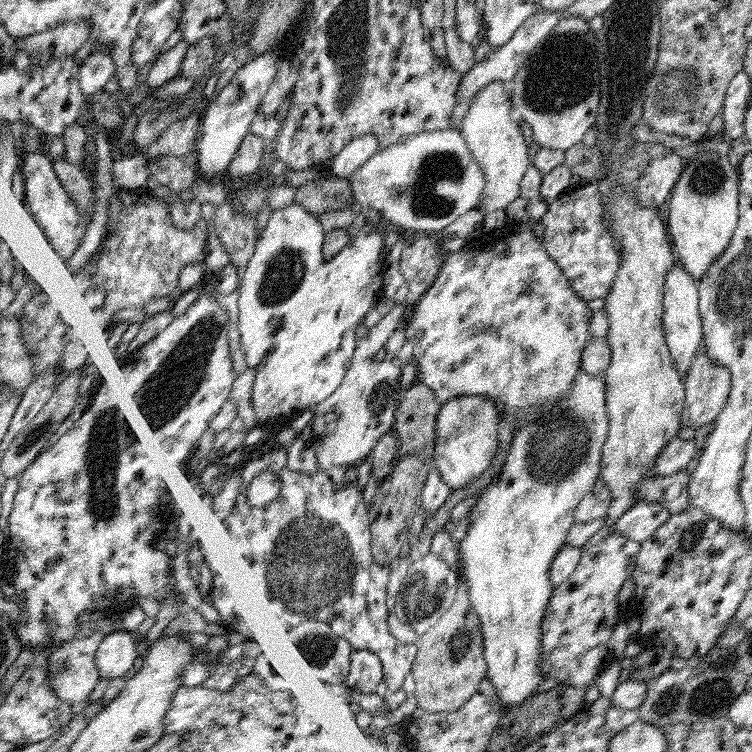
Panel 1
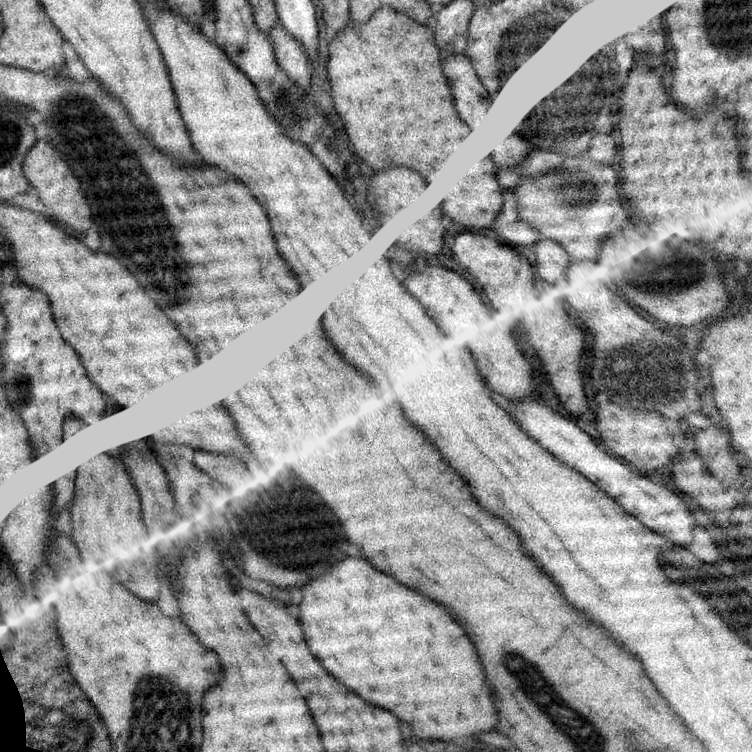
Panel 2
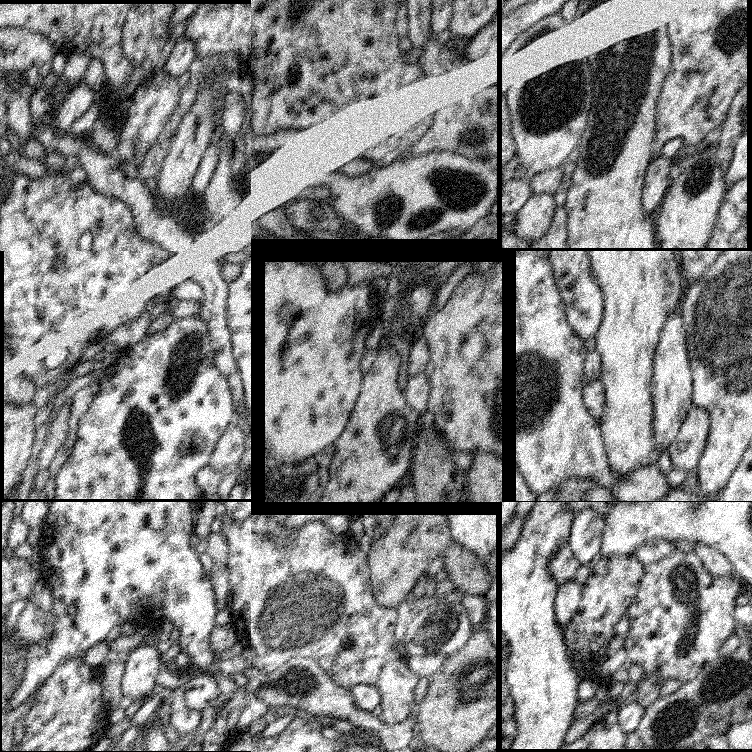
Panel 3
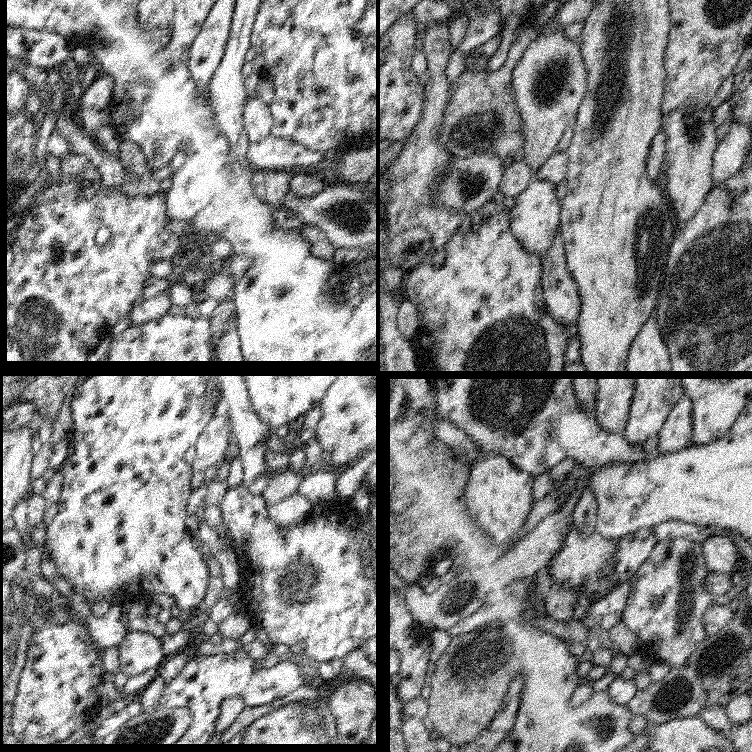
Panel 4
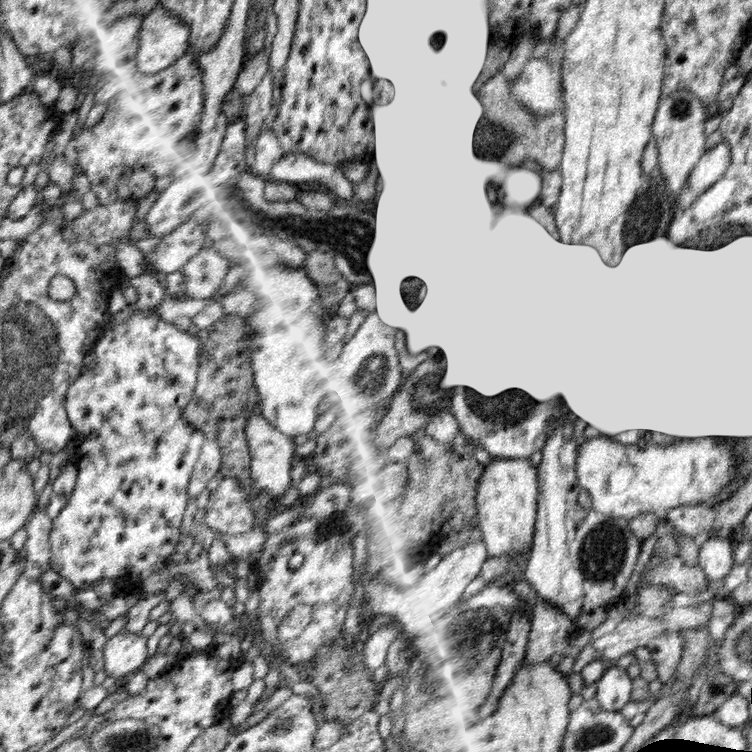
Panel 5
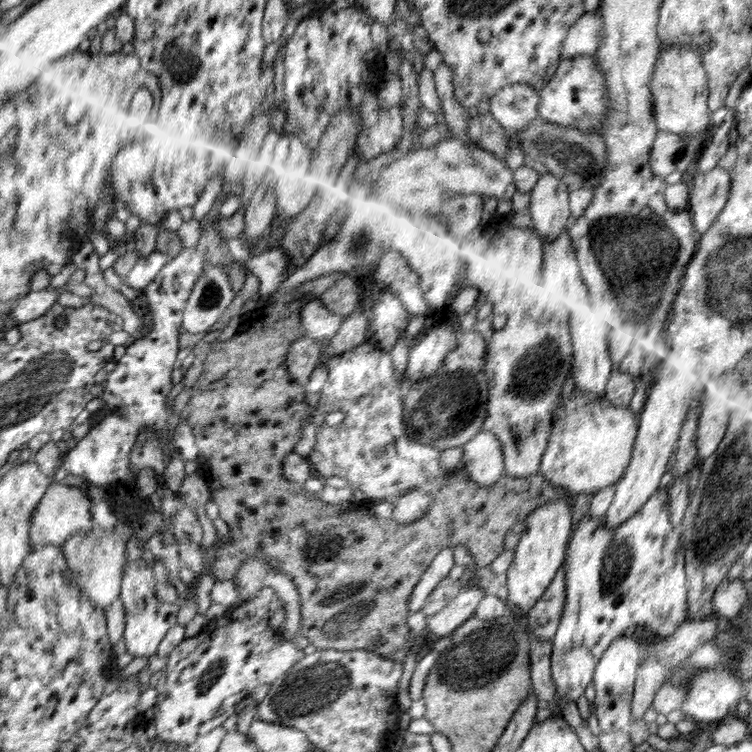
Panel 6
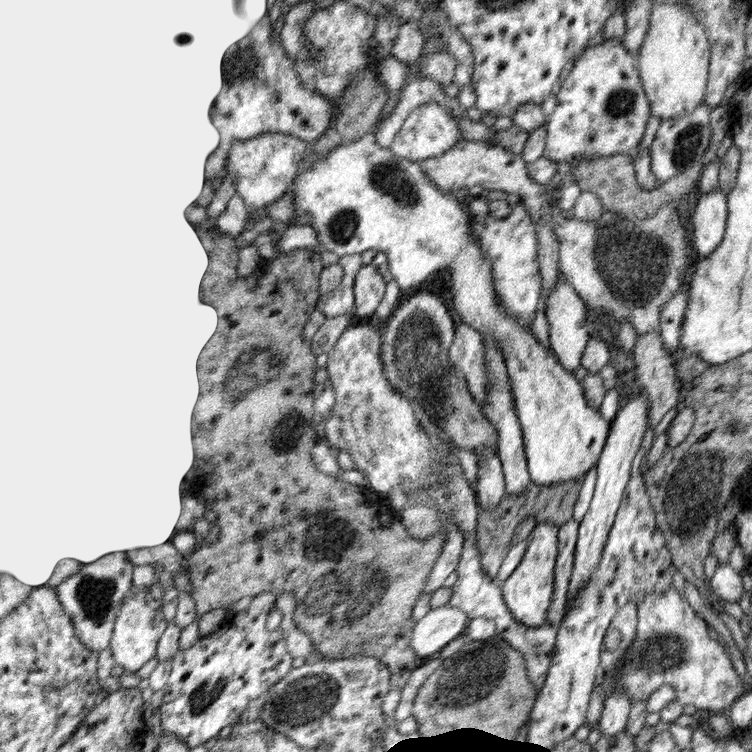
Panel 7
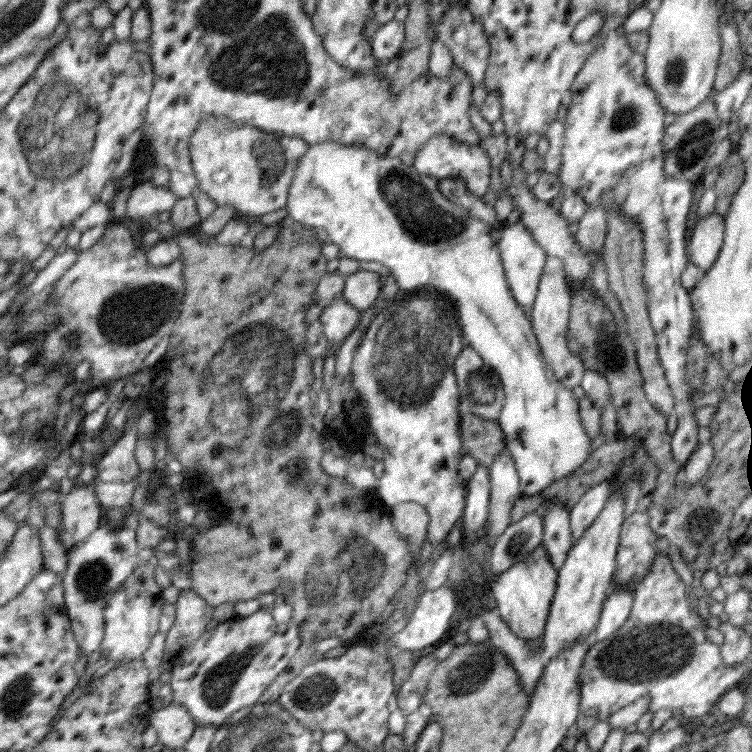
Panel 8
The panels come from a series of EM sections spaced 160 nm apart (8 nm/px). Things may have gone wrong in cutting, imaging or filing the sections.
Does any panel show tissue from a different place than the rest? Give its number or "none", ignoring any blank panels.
2

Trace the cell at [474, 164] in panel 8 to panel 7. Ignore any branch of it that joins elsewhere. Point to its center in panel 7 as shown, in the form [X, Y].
[429, 133]

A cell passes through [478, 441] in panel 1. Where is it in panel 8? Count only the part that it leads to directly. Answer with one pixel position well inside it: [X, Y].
[523, 596]

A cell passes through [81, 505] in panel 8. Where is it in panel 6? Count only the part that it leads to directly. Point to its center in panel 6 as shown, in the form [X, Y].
[64, 510]

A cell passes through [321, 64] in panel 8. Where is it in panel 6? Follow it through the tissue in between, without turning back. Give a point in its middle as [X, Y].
[207, 51]

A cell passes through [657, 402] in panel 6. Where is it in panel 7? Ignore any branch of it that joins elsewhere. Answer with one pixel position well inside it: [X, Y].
[628, 428]

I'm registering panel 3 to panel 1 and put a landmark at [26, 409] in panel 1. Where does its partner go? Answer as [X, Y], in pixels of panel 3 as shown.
[47, 386]

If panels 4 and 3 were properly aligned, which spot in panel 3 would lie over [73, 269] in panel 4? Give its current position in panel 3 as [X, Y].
[62, 268]

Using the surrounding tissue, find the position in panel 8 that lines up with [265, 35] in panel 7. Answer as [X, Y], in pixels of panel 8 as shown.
[292, 35]

